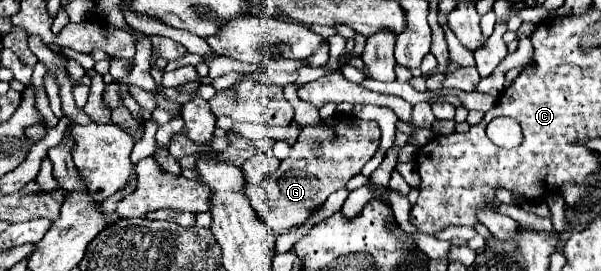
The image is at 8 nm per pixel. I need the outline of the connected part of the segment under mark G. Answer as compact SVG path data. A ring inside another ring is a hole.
M336 115L322 121L318 127L302 127L292 153L280 163L276 173L260 185L244 183L244 195L248 197L256 215L274 231L284 233L290 227L304 223L330 193L344 187L362 167L372 159L380 143L380 127L376 121L362 121L354 115ZM314 149L322 151L322 157L314 157Z

